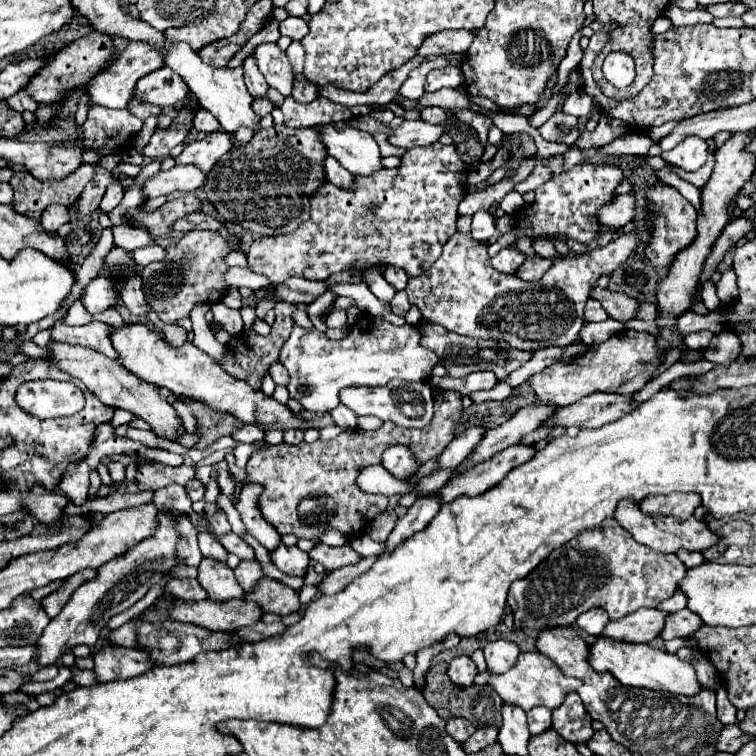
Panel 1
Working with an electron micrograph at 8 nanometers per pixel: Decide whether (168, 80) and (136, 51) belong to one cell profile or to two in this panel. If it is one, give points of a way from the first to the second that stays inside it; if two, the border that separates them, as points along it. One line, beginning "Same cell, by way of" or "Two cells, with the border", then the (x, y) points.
Two cells, with the border (130, 103), (132, 89), (134, 89), (135, 84), (143, 76), (147, 76), (147, 74), (165, 66)

